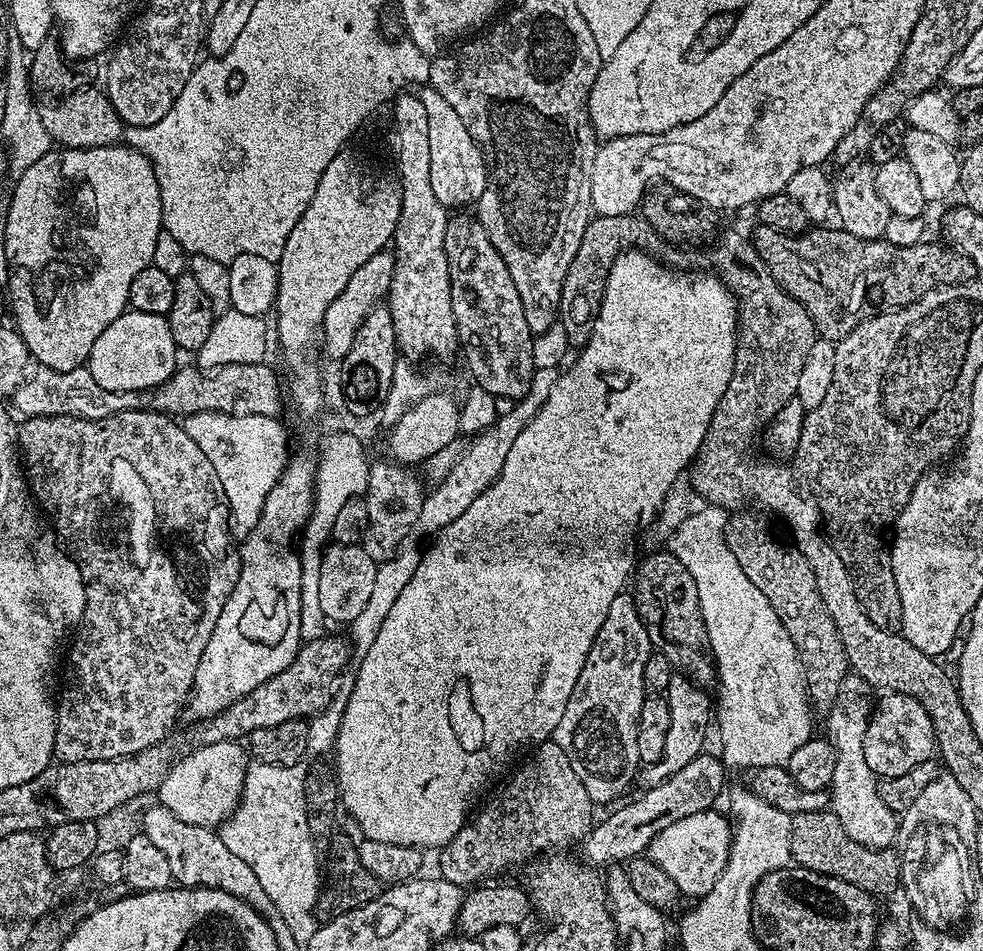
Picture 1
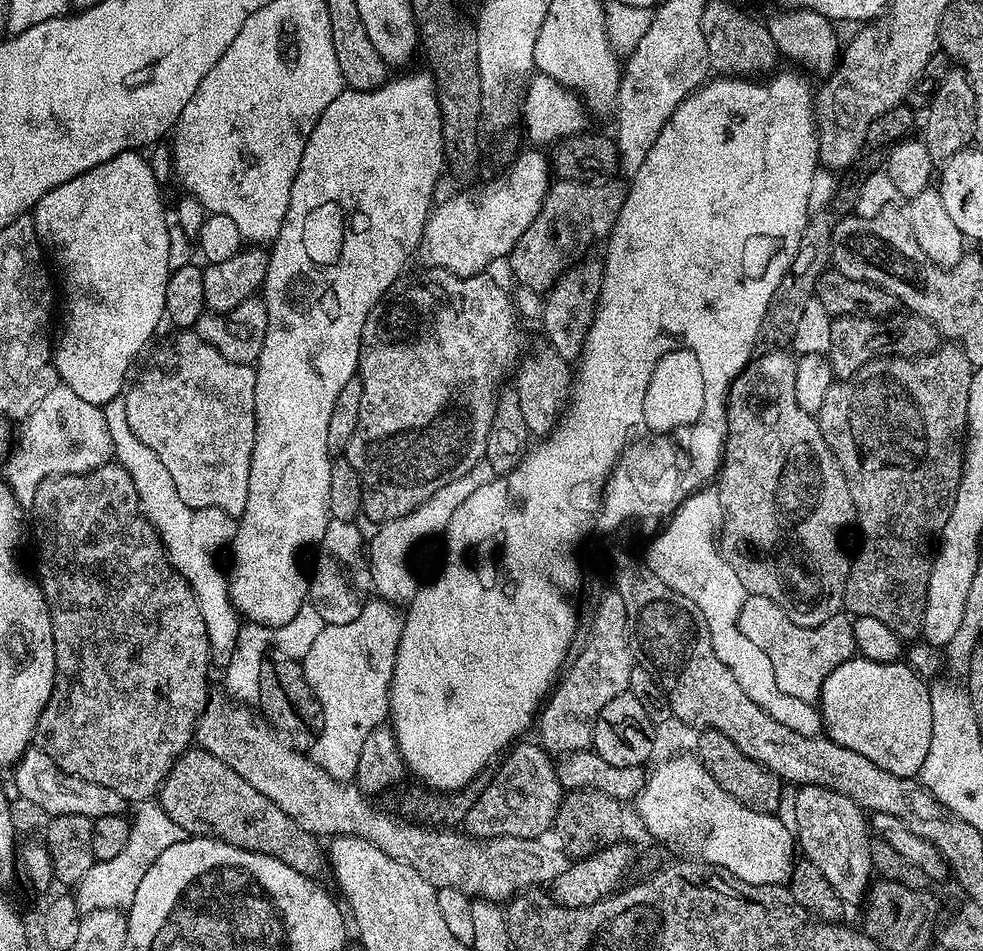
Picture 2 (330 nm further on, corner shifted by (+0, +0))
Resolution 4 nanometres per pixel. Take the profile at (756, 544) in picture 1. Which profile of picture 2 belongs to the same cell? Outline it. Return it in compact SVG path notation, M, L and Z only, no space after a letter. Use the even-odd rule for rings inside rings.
M768 350L763 354L765 356L757 355L748 361L748 367L736 377L736 381L726 392L726 435L722 463L718 469L718 477L720 476L718 491L724 503L722 548L728 557L730 566L734 566L734 574L738 574L738 578L742 581L745 593L770 598L770 602L778 602L778 606L784 608L784 613L795 624L803 628L813 628L830 618L841 615L844 608L844 590L851 570L851 561L849 554L847 556L840 546L838 534L848 523L851 525L855 521L856 507L842 466L836 461L836 455L830 450L822 434L819 419L813 413L802 410L802 406L798 406L798 398L794 394L796 360L793 353L788 350Z

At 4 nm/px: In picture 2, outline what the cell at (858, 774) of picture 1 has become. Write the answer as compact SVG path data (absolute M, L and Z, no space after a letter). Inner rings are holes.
M749 595L740 611L740 629L754 646L762 649L762 654L770 658L770 666L774 666L774 678L778 681L778 690L790 694L790 698L802 698L802 702L816 704L820 691L830 674L830 670L838 670L842 662L857 655L856 639L852 629L853 621L841 614L822 622L813 628L803 628L784 613L778 602L770 602L770 598Z

